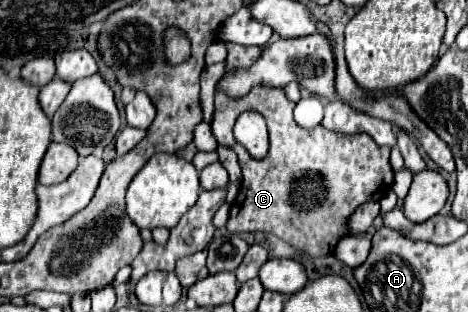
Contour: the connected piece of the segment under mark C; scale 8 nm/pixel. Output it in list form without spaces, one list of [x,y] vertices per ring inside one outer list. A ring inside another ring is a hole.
[[[255,86],[247,96],[239,100],[229,100],[223,94],[215,94],[215,114],[211,122],[211,132],[221,146],[227,146],[237,152],[239,166],[243,170],[241,190],[231,204],[231,216],[227,222],[227,230],[233,234],[241,232],[271,232],[291,244],[293,248],[307,252],[309,256],[327,256],[335,250],[337,242],[347,236],[347,218],[353,210],[369,200],[381,200],[391,184],[393,170],[389,166],[389,148],[381,148],[373,142],[369,134],[335,134],[325,126],[315,126],[311,130],[303,130],[293,120],[293,102],[283,94],[281,88]],[[245,110],[255,110],[265,116],[269,128],[269,152],[265,158],[253,158],[245,146],[241,146],[233,136],[233,124],[237,116]]]

